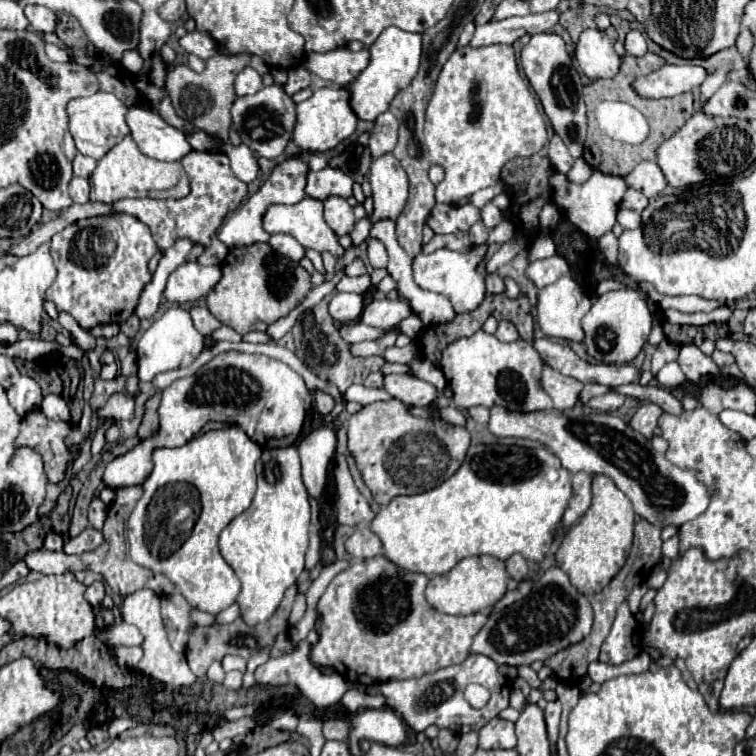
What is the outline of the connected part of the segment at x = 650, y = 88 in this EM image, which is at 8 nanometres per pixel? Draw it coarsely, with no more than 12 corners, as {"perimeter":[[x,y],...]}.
{"perimeter":[[666,64],[634,82],[642,98],[676,96],[700,86],[702,66]]}

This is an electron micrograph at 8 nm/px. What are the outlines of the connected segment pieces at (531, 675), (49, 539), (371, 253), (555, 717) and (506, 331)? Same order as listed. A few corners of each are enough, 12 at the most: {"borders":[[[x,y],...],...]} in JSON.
{"borders":[[[518,666],[518,676],[532,688],[540,686],[536,672],[530,666]],[[48,532],[42,550],[62,550],[62,534]],[[368,238],[372,268],[388,266],[388,252],[378,238]],[[548,702],[546,724],[552,752],[556,750],[560,702]],[[498,322],[496,338],[500,342],[518,340],[512,322]]]}

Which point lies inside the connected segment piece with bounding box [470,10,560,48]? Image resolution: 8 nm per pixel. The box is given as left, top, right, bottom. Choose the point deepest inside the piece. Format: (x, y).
(507, 31)

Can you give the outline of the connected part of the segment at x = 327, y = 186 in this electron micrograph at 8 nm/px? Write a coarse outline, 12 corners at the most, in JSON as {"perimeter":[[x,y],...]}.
{"perimeter":[[338,168],[308,172],[306,194],[352,196],[354,180]]}

